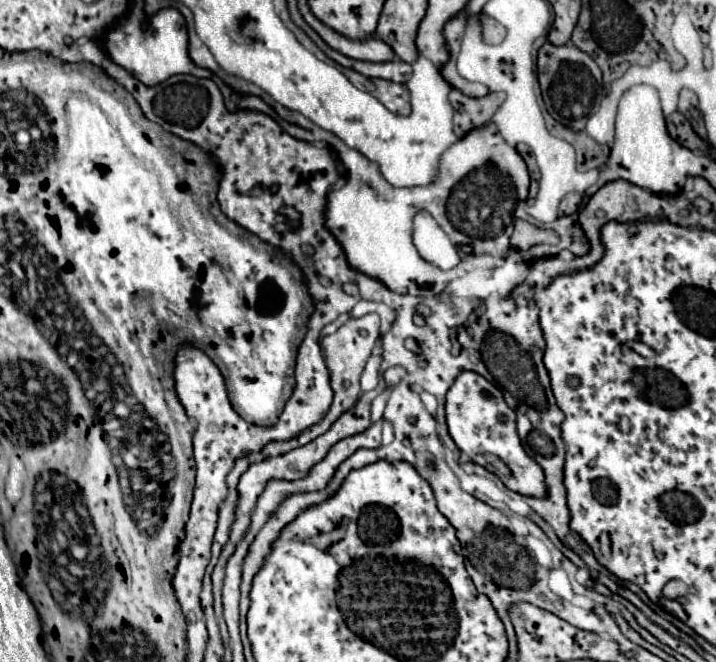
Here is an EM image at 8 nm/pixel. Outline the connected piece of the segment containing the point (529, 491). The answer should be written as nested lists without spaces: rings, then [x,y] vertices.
[[[463,371],[455,379],[447,393],[447,425],[457,447],[467,453],[473,463],[479,463],[495,473],[507,489],[527,497],[547,497],[545,475],[521,445],[515,429],[513,409],[507,407],[503,393],[487,379],[473,371]]]

